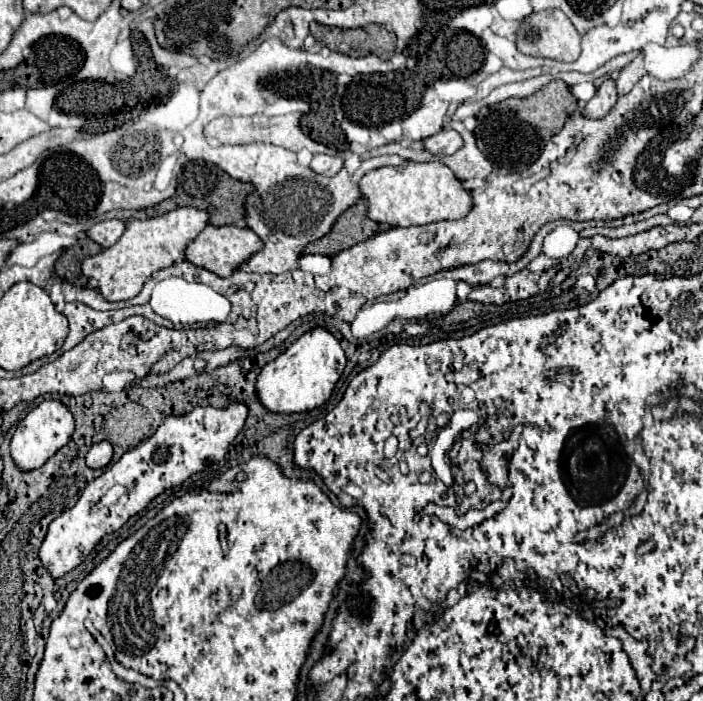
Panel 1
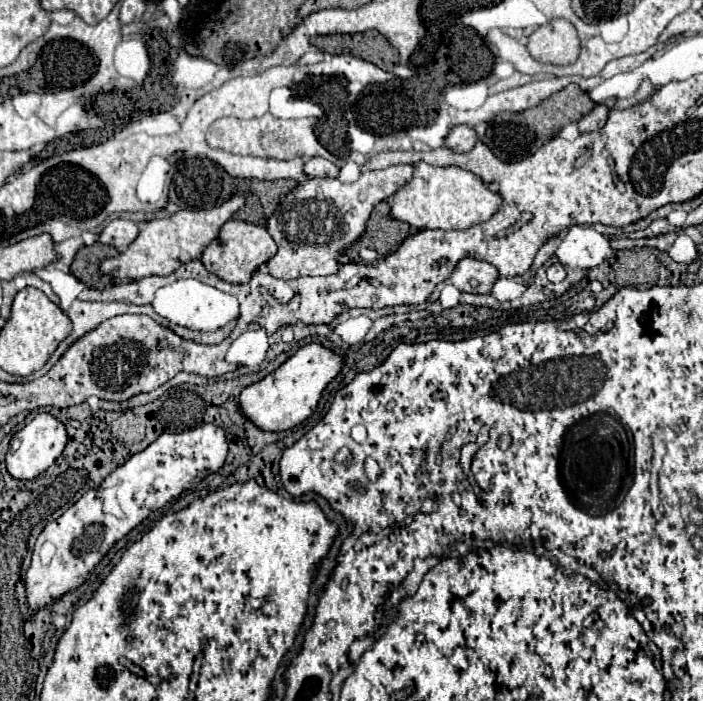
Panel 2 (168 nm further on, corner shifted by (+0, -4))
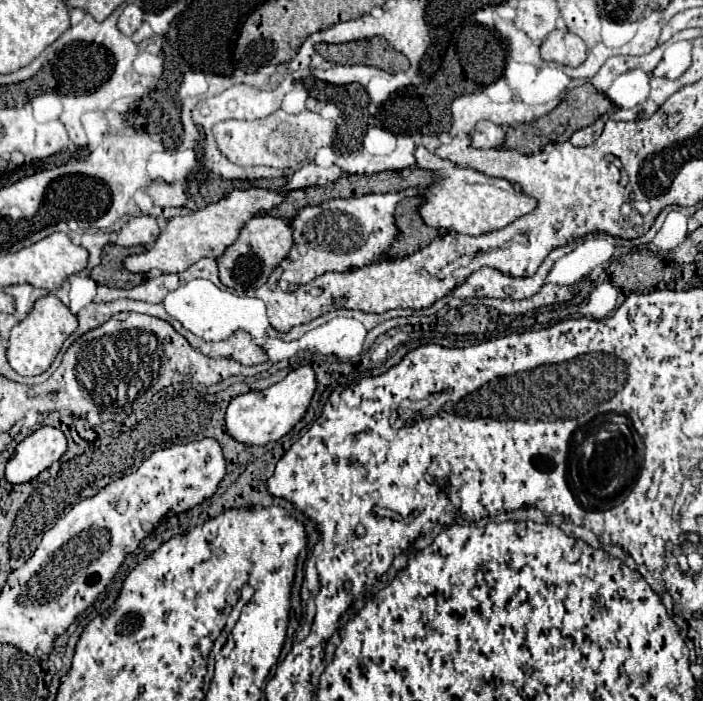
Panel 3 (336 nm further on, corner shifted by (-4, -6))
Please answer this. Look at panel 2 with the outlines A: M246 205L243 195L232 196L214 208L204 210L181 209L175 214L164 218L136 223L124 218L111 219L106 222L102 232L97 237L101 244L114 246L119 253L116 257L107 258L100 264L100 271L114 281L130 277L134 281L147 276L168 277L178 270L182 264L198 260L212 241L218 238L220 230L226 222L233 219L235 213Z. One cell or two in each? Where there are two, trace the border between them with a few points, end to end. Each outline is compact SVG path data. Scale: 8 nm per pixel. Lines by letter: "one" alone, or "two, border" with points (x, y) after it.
A: two, border (140, 224), (136, 237), (119, 253)

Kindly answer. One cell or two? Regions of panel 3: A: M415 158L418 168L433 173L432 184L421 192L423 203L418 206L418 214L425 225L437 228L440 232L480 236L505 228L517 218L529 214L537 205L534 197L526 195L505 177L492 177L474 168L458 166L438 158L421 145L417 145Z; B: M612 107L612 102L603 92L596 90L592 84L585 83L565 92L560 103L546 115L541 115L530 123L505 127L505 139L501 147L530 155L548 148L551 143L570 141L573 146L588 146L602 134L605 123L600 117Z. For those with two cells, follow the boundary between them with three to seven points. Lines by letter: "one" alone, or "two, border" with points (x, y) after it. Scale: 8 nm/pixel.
A: one
B: two, border (599, 118), (578, 129), (569, 140)

